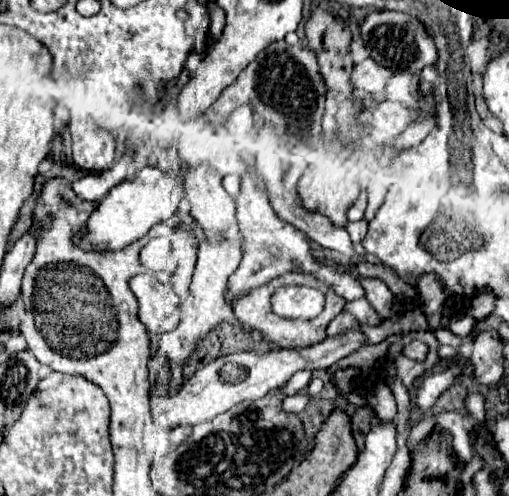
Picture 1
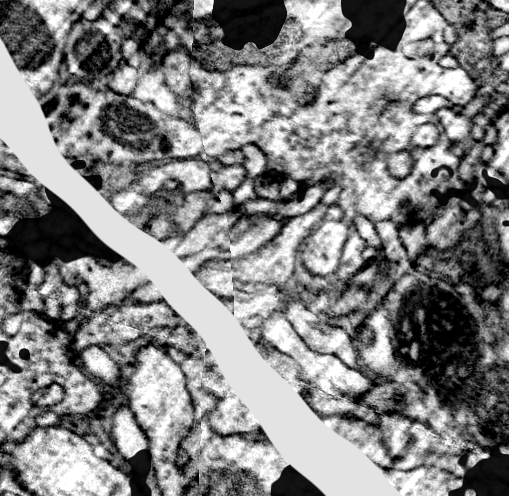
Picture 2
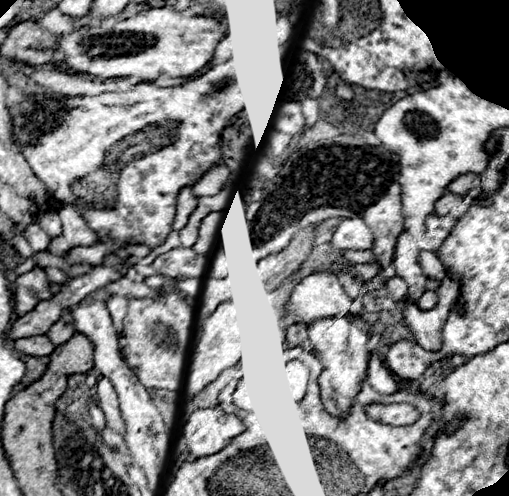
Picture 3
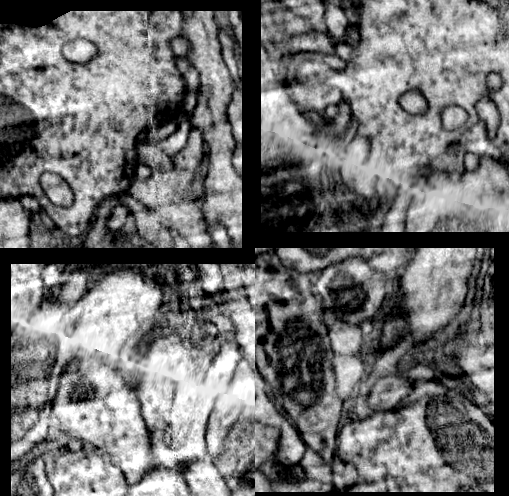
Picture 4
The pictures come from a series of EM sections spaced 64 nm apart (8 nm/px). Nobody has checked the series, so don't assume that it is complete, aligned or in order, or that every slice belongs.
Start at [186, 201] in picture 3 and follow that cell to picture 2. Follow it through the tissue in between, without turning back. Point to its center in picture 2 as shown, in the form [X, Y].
[255, 165]

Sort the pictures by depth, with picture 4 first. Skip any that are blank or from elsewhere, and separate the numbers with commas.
4, 2, 1, 3

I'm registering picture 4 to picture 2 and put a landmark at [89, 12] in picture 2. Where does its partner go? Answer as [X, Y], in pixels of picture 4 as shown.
[378, 279]

